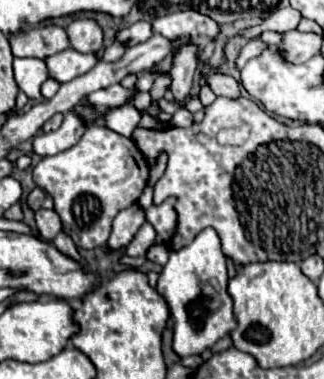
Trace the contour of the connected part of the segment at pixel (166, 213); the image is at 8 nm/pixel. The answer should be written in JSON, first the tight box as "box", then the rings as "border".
{"box":[145,200,177,244],"border":[[[165,200],[165,204],[151,206],[145,212],[146,220],[157,230],[159,244],[165,244],[165,236],[169,236],[169,232],[173,232],[173,224],[177,224],[175,222],[177,214],[173,212],[173,204],[175,200]]]}

